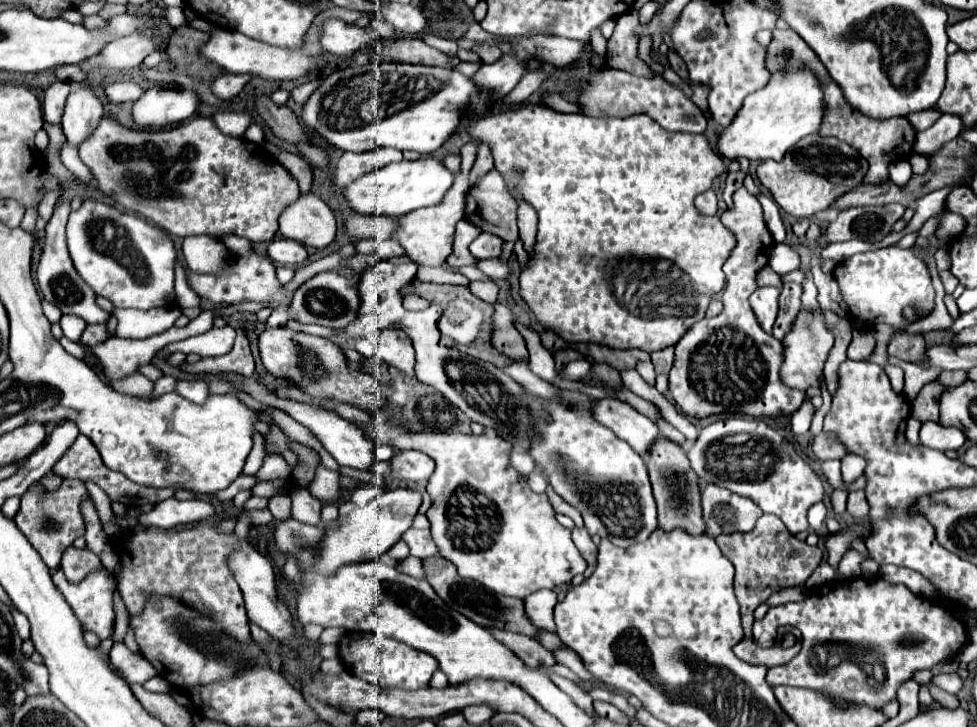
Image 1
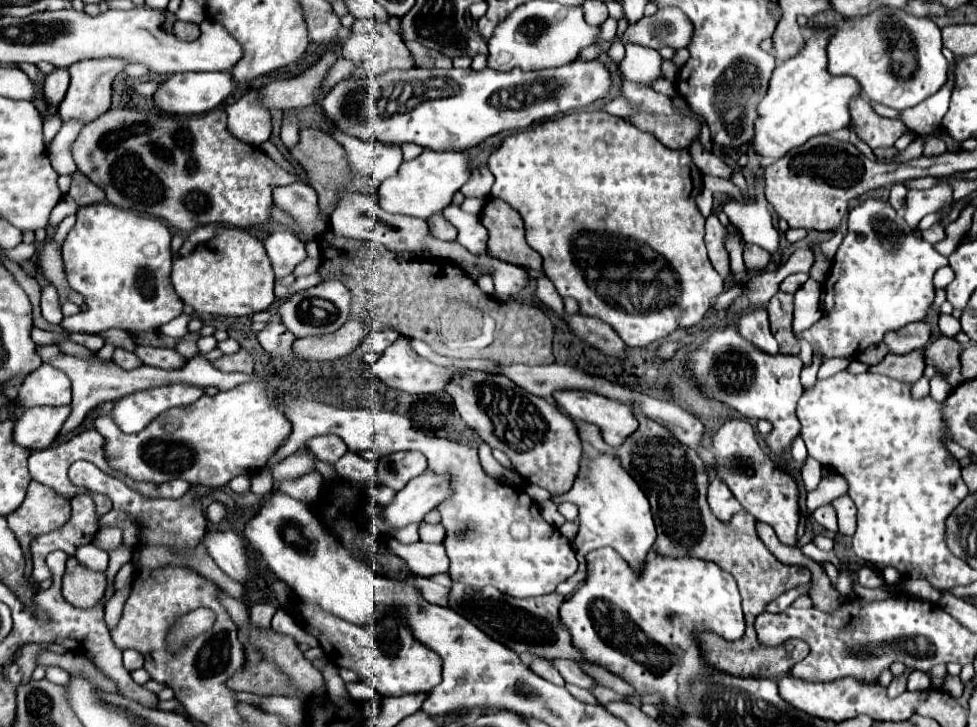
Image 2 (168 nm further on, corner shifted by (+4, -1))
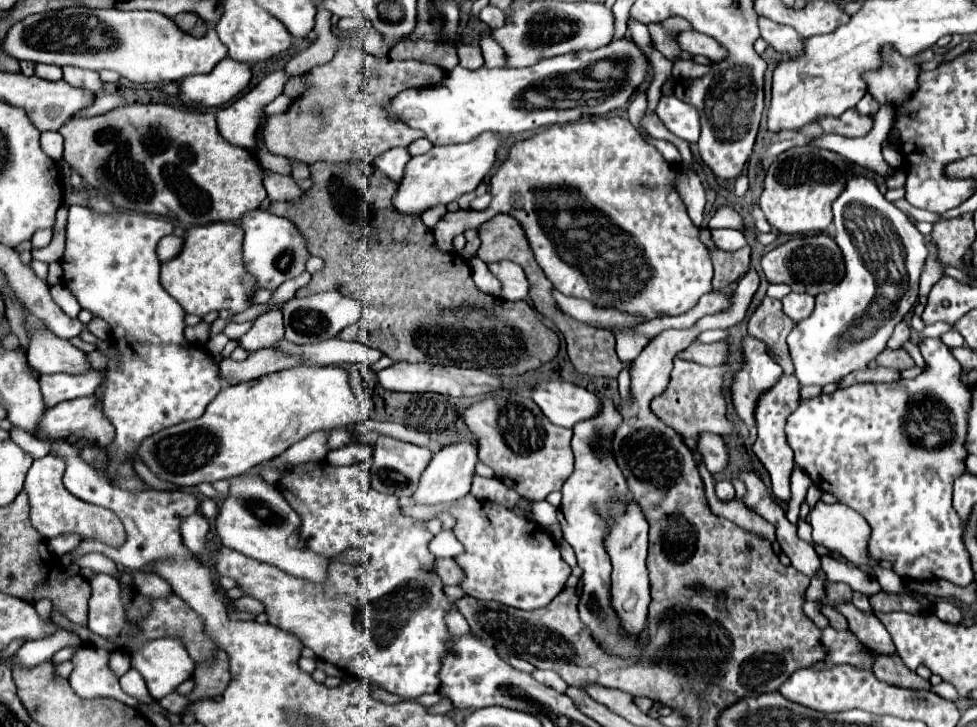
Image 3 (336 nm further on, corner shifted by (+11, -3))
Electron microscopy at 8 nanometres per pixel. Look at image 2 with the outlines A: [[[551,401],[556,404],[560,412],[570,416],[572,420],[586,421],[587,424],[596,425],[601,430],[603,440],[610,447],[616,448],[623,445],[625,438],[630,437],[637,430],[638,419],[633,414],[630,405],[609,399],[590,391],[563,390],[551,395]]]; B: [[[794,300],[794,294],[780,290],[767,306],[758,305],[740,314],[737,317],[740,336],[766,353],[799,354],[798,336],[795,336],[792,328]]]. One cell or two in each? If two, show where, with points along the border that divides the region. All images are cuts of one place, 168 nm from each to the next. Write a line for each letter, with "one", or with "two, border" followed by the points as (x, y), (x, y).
A: one
B: two, border (766, 306), (769, 330), (777, 341), (780, 351)

